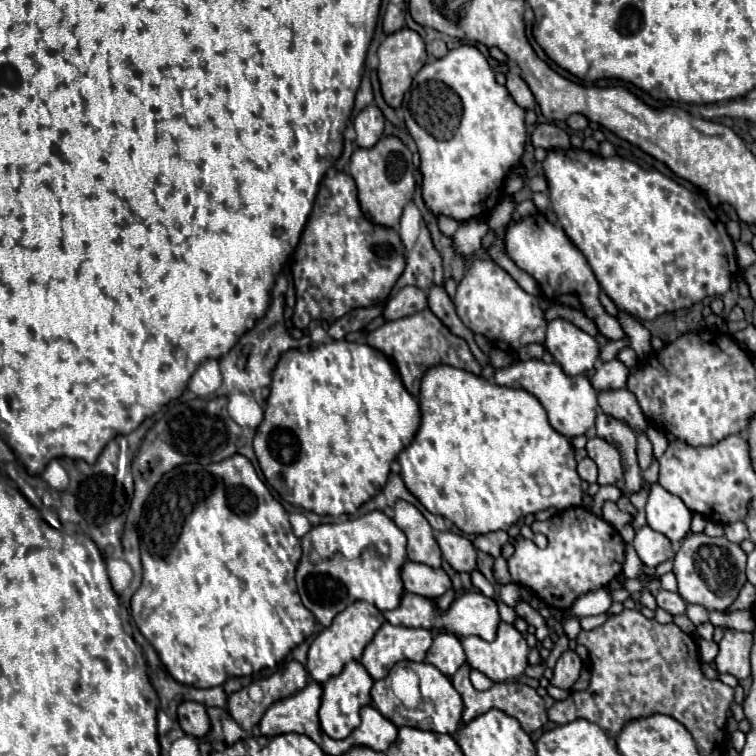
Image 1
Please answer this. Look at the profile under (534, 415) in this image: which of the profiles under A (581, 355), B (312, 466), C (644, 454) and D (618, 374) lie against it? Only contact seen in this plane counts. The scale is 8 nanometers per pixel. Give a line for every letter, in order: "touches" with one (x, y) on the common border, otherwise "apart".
A: apart
B: touches (417, 428)
C: apart
D: apart

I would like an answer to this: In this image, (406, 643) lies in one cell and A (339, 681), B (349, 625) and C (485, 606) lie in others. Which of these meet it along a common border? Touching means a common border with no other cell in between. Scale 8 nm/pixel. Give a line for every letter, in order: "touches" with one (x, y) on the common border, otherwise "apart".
A: touches (367, 670)
B: touches (371, 639)
C: touches (409, 627)

